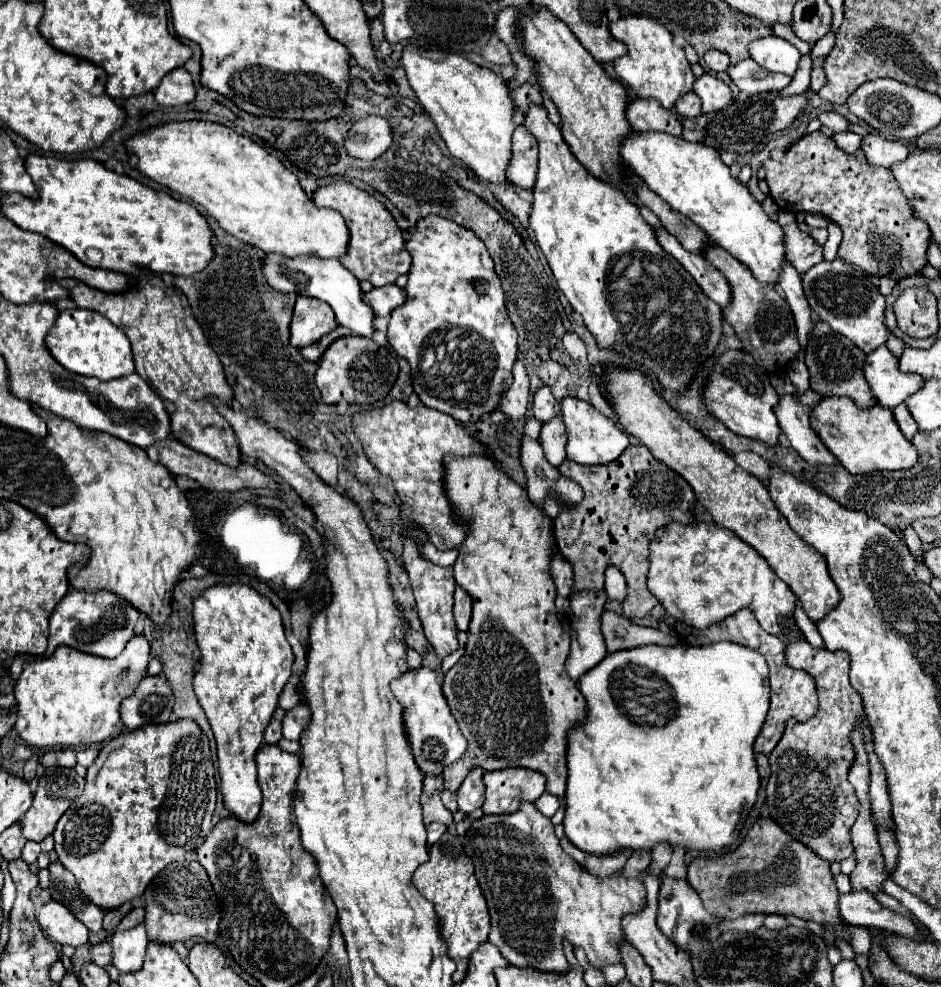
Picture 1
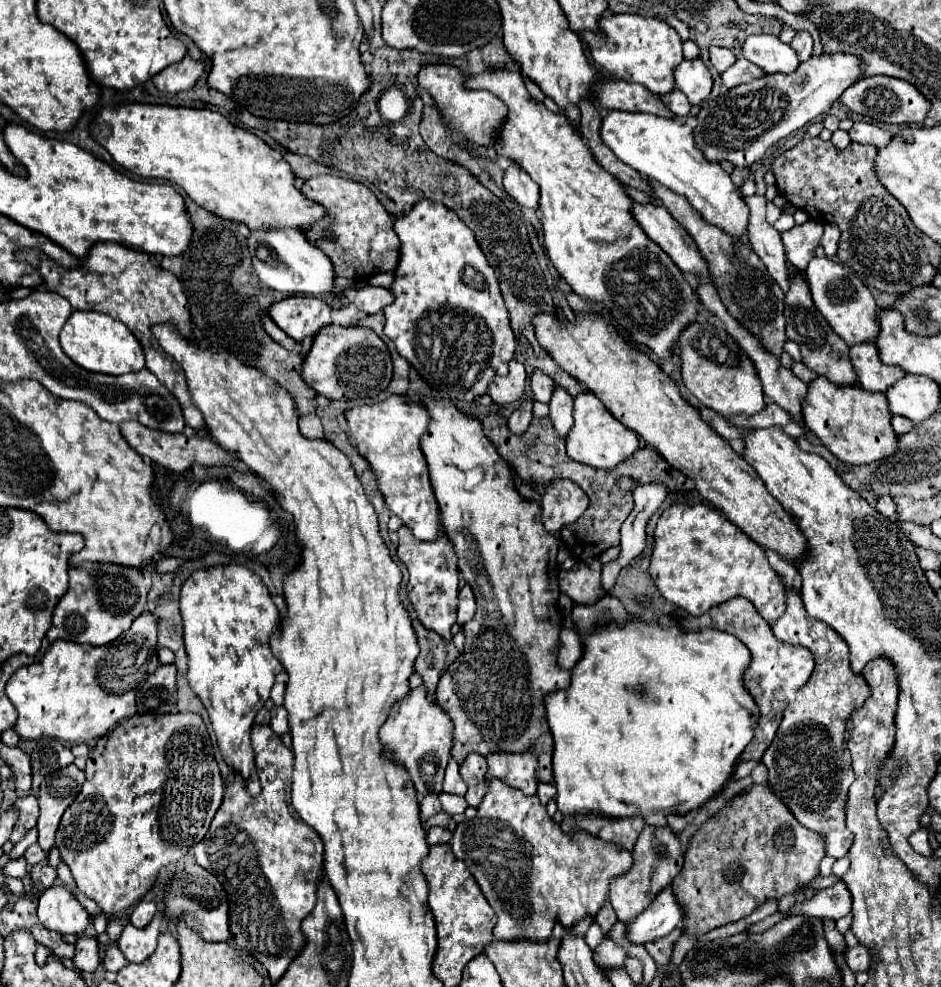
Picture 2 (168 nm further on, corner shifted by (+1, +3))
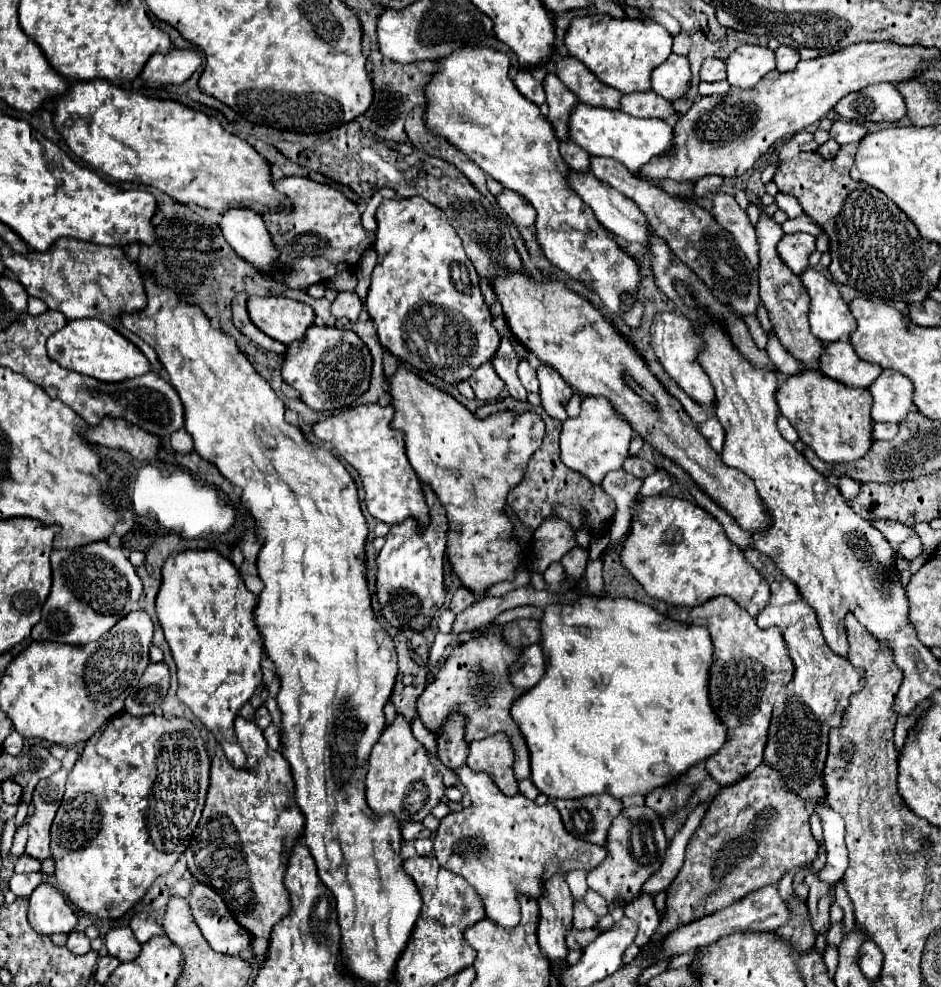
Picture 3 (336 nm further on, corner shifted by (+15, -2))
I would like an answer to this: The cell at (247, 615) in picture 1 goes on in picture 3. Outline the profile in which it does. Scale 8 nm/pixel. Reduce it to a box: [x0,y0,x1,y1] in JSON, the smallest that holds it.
[156,550,262,768]

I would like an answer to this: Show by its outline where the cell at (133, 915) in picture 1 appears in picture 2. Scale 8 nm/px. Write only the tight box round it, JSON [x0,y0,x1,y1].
[130,901,156,927]

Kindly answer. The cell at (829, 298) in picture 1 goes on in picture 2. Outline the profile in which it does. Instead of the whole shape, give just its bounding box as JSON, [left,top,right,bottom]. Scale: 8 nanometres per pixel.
[806,257,880,345]

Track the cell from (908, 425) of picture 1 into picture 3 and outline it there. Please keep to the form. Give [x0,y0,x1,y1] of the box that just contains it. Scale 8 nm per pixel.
[872,422,898,440]

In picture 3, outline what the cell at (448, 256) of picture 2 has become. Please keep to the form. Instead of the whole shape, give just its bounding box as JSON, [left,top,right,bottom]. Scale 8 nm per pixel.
[366,196,500,384]

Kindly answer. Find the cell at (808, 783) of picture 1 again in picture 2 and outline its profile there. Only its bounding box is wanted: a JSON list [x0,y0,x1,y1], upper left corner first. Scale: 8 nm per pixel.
[762,587,870,859]

